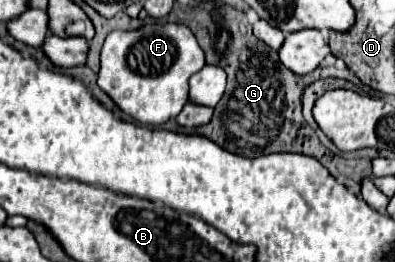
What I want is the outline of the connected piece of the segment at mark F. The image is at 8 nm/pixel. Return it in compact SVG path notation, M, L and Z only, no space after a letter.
M147 17L139 29L111 31L101 55L103 67L97 85L143 125L161 125L177 117L189 101L189 77L205 65L205 55L187 25L153 17Z

